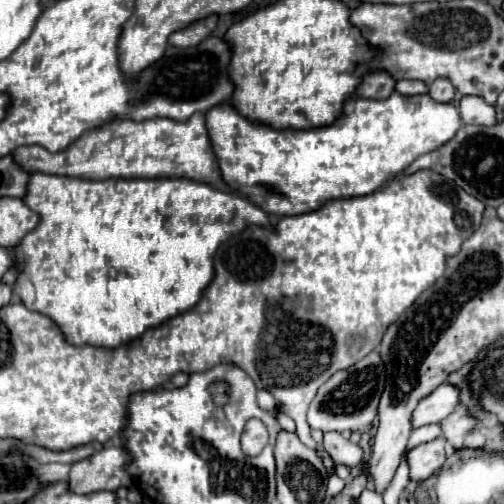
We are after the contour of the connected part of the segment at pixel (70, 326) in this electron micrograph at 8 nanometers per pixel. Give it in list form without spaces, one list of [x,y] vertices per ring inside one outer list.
[[[34,172],[32,180],[28,180],[28,196],[24,198],[24,204],[32,208],[40,216],[40,224],[24,236],[14,246],[14,260],[16,260],[16,282],[14,282],[14,294],[20,298],[20,302],[34,312],[46,314],[54,320],[54,324],[60,328],[60,332],[66,336],[70,344],[76,346],[106,346],[106,348],[118,348],[120,344],[126,344],[140,336],[144,330],[160,326],[164,320],[178,316],[180,312],[186,312],[196,306],[200,300],[204,288],[214,278],[214,266],[212,256],[220,242],[224,242],[228,236],[244,230],[248,224],[260,224],[266,228],[272,228],[268,214],[254,206],[244,196],[238,196],[234,192],[218,190],[204,182],[194,182],[188,178],[176,178],[176,180],[124,180],[124,178],[110,178],[110,180],[84,180],[84,178],[70,178],[70,176],[50,176]]]

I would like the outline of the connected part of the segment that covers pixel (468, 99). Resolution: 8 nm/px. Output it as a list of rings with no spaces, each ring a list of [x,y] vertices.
[[[462,96],[458,110],[462,124],[480,124],[480,126],[496,124],[494,106],[486,104],[480,96]]]

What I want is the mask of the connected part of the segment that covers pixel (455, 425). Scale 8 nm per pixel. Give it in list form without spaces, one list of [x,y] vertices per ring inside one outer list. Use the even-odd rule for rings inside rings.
[[[458,408],[456,412],[452,412],[448,418],[444,418],[440,422],[440,428],[442,428],[442,434],[448,442],[452,442],[452,446],[456,450],[462,448],[462,438],[474,428],[476,420],[468,416],[466,408]]]

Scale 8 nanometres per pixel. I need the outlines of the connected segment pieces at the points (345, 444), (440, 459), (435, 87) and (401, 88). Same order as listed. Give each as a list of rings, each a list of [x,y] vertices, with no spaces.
[[[326,432],[322,448],[332,456],[336,464],[344,464],[348,468],[354,468],[364,460],[364,450],[358,444],[352,444],[348,438],[344,438],[340,432]]]
[[[440,436],[428,444],[420,444],[406,452],[412,482],[422,482],[422,480],[430,478],[436,470],[442,468],[444,460],[446,460],[444,444],[446,444],[446,440]]]
[[[438,78],[432,86],[430,86],[430,92],[428,92],[436,102],[452,102],[454,100],[454,86],[450,80],[446,78]]]
[[[400,80],[396,84],[396,90],[400,94],[406,94],[406,96],[414,96],[414,94],[426,94],[428,92],[428,86],[420,80]]]

